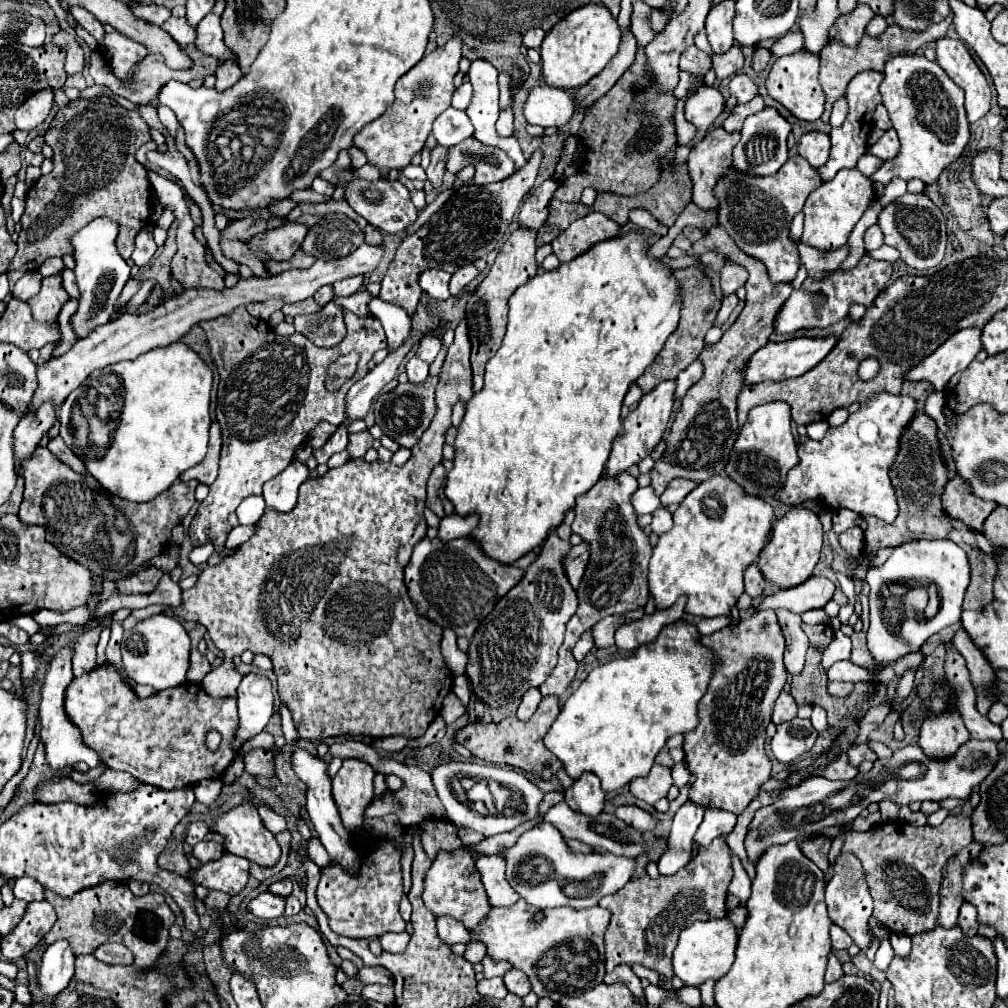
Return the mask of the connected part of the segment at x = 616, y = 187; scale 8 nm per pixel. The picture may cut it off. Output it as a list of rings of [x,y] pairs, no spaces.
[[[639,49],[633,67],[623,73],[623,77],[605,97],[589,107],[579,131],[585,149],[585,161],[579,167],[579,173],[569,177],[567,181],[561,181],[555,193],[559,201],[577,203],[585,187],[619,195],[637,195],[657,183],[661,173],[657,159],[677,147],[677,133],[673,123],[675,99],[671,93],[659,95],[655,89],[631,93],[631,83],[637,77],[641,79],[645,75],[645,53],[643,49]]]

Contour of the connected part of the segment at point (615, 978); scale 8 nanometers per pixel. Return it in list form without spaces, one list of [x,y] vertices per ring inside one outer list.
[[[617,965],[611,973],[605,973],[603,983],[607,983],[607,985],[611,985],[611,983],[625,983],[639,1001],[645,1001],[645,999],[643,999],[643,993],[641,993],[641,991],[643,991],[641,981],[639,981],[639,977],[631,971],[629,965]]]

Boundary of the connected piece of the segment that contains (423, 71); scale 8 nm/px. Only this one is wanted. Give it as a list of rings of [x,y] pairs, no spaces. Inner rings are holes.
[[[451,37],[445,45],[425,55],[409,73],[397,81],[397,95],[393,105],[389,105],[381,117],[365,125],[355,137],[355,145],[365,151],[369,163],[377,165],[379,169],[401,171],[411,163],[411,157],[423,149],[433,119],[451,105],[453,77],[459,71],[461,47],[463,41],[459,37]]]

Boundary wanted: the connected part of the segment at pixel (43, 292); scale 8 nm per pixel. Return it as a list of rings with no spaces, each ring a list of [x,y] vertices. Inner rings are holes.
[[[57,273],[51,277],[43,277],[39,293],[27,303],[31,305],[33,317],[37,321],[55,321],[65,301],[67,301],[67,291],[63,289],[61,275]]]

